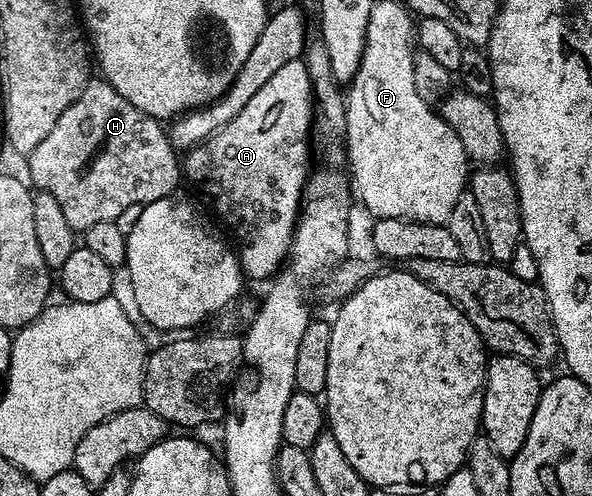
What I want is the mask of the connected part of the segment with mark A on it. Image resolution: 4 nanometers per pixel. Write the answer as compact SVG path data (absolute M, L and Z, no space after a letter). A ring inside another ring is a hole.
M303 59L286 62L286 66L282 66L262 84L237 118L231 119L222 130L196 148L189 149L185 153L186 158L183 157L185 179L189 179L212 200L217 214L234 232L241 271L249 279L273 277L291 251L303 190L310 175L308 156L312 154L309 140L313 123L314 93L308 68Z

